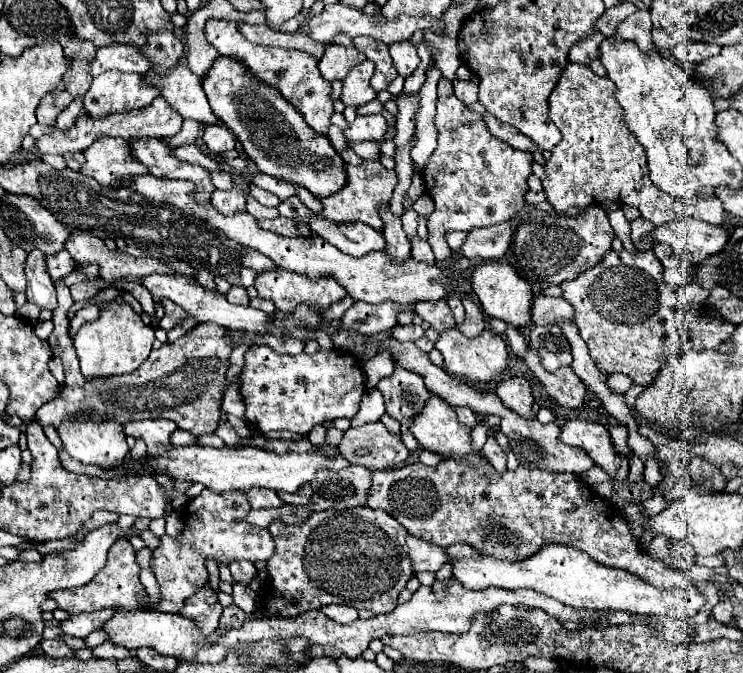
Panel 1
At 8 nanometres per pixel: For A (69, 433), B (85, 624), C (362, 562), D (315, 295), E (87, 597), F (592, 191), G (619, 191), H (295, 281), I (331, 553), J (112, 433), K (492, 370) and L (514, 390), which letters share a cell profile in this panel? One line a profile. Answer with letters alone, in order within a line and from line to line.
A J
B
C I
D H
E
F G
K
L

